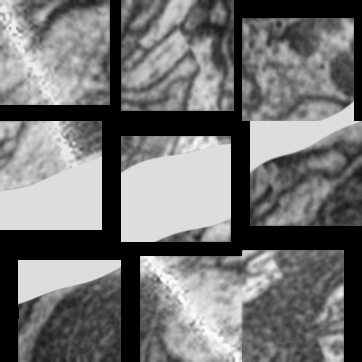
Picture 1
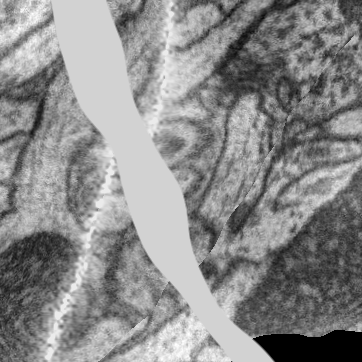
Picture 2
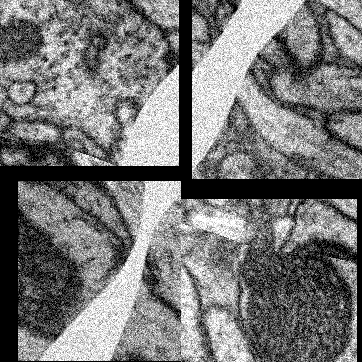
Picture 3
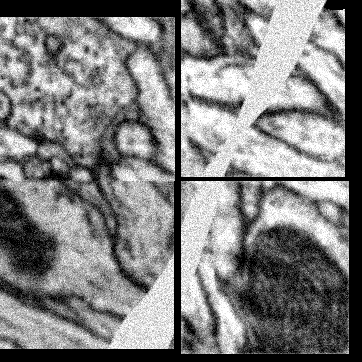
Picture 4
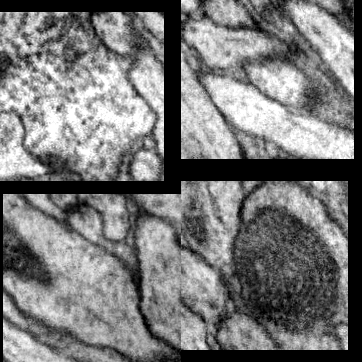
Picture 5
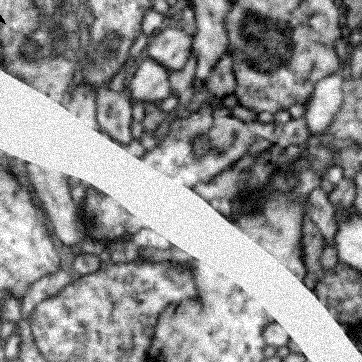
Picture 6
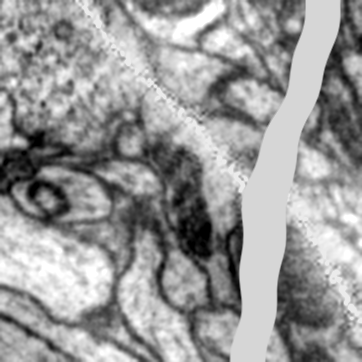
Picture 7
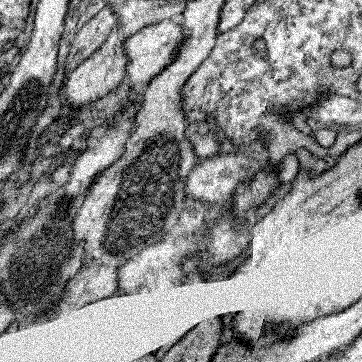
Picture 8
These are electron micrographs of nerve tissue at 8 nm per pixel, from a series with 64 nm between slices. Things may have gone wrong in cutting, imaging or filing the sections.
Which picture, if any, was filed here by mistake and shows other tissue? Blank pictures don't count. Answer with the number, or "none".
6

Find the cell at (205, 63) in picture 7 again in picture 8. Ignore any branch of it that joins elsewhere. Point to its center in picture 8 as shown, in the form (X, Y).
(147, 52)

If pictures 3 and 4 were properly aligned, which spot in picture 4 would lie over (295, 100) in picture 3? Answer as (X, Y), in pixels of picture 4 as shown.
(216, 94)

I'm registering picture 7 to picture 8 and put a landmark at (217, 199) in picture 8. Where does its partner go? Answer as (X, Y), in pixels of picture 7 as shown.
(123, 196)

